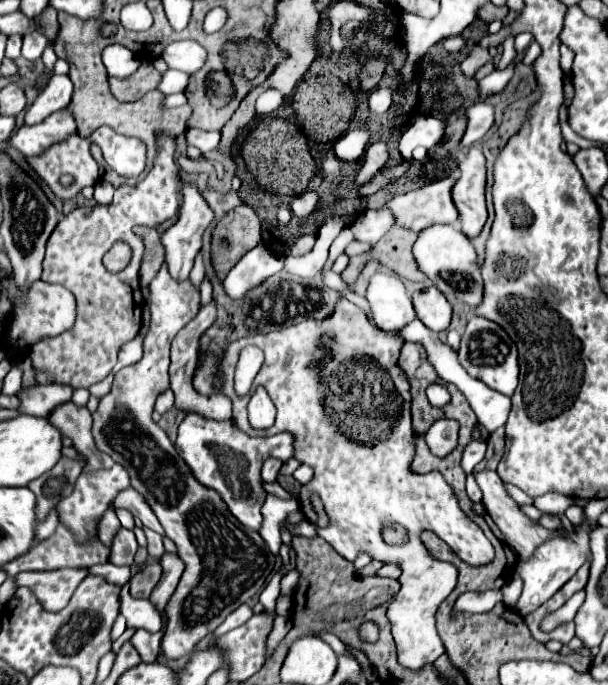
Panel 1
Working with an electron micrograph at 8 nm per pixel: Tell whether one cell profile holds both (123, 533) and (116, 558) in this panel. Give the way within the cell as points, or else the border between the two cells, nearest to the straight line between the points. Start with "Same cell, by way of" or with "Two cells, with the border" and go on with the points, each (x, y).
Same cell, by way of (120, 547)

